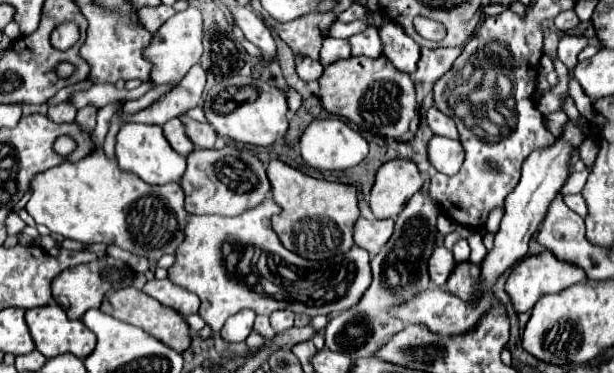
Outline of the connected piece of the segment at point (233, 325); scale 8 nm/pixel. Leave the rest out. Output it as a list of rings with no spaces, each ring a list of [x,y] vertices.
[[[242,309],[242,311],[238,311],[236,315],[232,315],[232,317],[224,323],[224,327],[222,327],[222,331],[220,331],[222,337],[224,337],[226,341],[230,341],[230,343],[244,341],[244,339],[250,335],[250,331],[252,331],[254,317],[256,317],[256,313],[254,313],[252,309]]]

